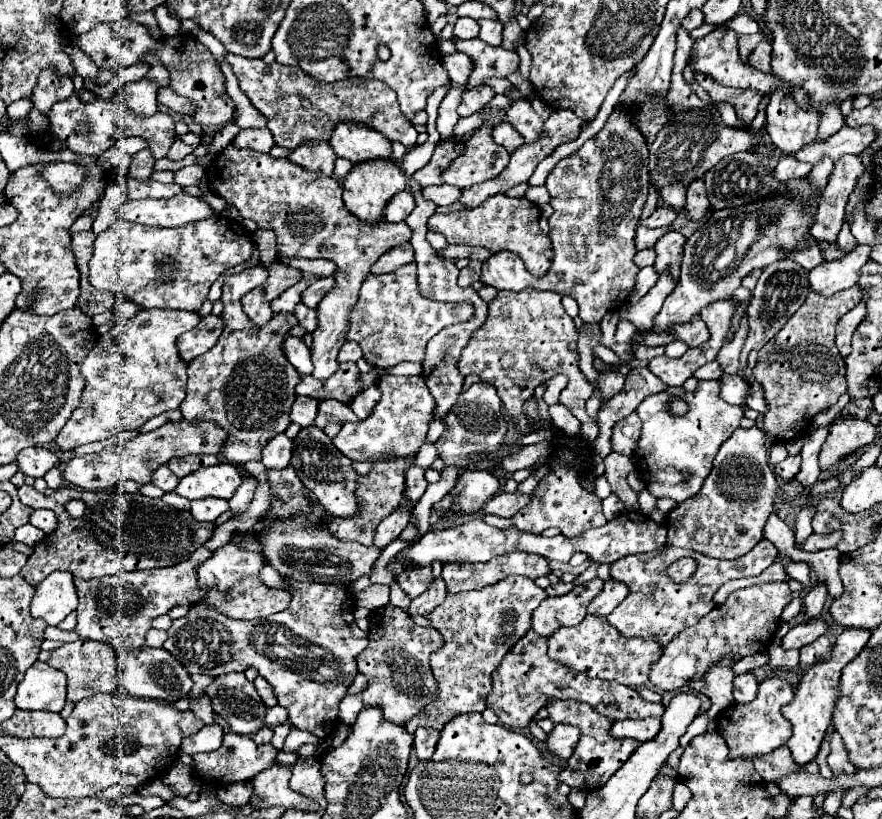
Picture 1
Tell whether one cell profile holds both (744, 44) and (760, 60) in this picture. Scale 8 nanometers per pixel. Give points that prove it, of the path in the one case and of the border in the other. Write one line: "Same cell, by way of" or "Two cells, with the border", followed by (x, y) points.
Two cells, with the border (748, 65), (749, 54), (751, 54), (751, 52), (753, 52), (753, 50), (757, 48), (757, 46), (764, 40), (765, 37)

